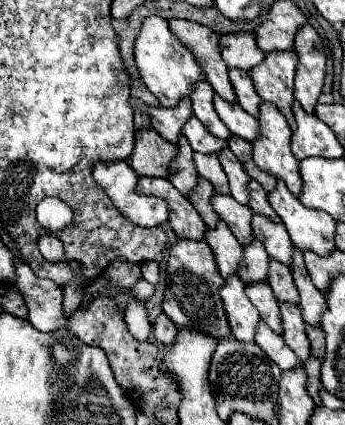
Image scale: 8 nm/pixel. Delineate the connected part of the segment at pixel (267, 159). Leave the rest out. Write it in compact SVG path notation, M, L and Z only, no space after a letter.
M261 103L261 115L259 115L259 125L261 125L261 135L255 139L253 143L253 159L257 163L257 167L269 175L273 175L275 179L281 179L287 183L287 189L299 197L303 191L303 179L299 175L299 161L295 159L295 155L291 153L291 129L287 125L287 121L283 119L281 111L271 105L271 103Z

